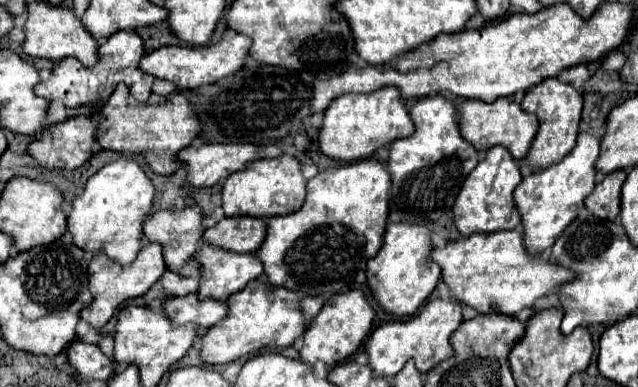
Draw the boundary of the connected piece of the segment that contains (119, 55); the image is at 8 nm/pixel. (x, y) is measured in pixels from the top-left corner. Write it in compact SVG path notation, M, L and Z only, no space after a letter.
M119 31L99 43L99 59L93 67L81 65L75 57L65 57L53 67L49 79L39 81L39 85L35 85L35 93L47 101L59 99L59 101L63 101L65 107L81 107L81 105L87 105L93 101L109 99L111 93L115 91L117 83L125 83L129 87L131 97L135 97L137 103L147 103L147 99L151 95L151 85L155 79L151 75L139 71L139 59L143 57L143 53L145 53L143 41L137 33Z

